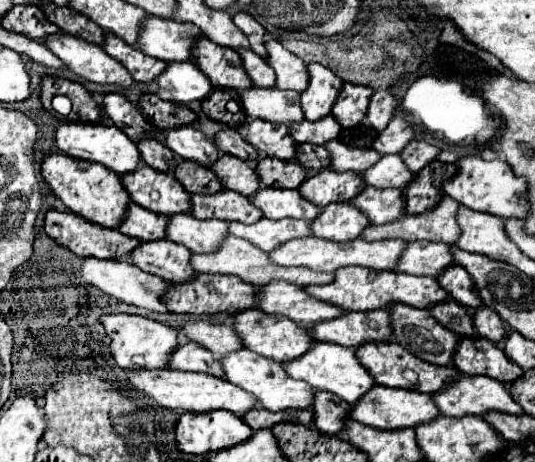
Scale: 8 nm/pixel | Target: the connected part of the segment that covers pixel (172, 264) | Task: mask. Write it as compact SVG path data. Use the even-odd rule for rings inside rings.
M143 241L133 253L131 261L139 269L153 273L169 283L187 281L195 275L189 267L189 249L173 241Z

